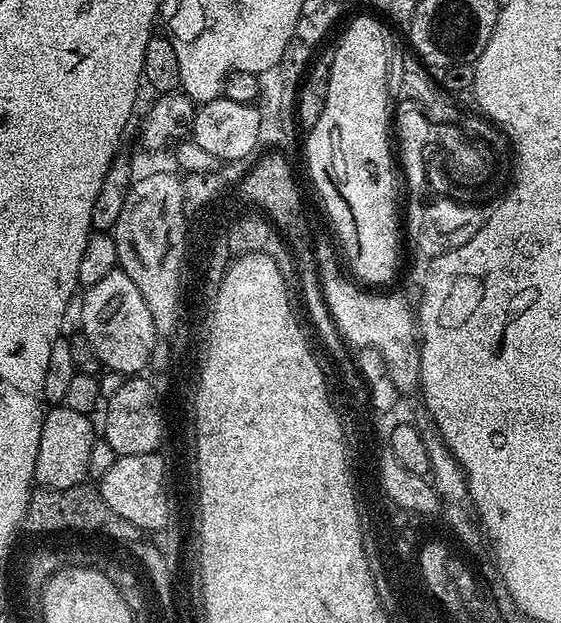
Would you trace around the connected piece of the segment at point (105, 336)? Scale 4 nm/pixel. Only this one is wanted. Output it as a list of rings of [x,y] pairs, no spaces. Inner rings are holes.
[[[125,272],[106,274],[102,282],[94,282],[83,289],[84,301],[80,304],[82,334],[98,354],[101,365],[109,372],[140,374],[149,367],[156,345],[156,327],[150,310],[138,294],[138,286],[130,282]]]

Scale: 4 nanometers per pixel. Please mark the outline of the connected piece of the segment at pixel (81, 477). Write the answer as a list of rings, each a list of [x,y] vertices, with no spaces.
[[[52,406],[43,413],[36,459],[37,485],[45,488],[73,488],[89,479],[90,450],[98,439],[97,429],[96,432],[92,429],[90,421],[87,415],[65,406]]]

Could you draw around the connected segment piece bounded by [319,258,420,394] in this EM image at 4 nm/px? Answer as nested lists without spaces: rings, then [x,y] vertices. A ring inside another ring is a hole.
[[[332,260],[319,261],[319,276],[324,300],[343,339],[349,345],[357,344],[357,349],[379,354],[392,375],[397,393],[415,393],[420,386],[420,341],[413,305],[411,308],[400,296],[375,296],[372,293],[375,291],[365,290],[347,275],[344,277]]]

